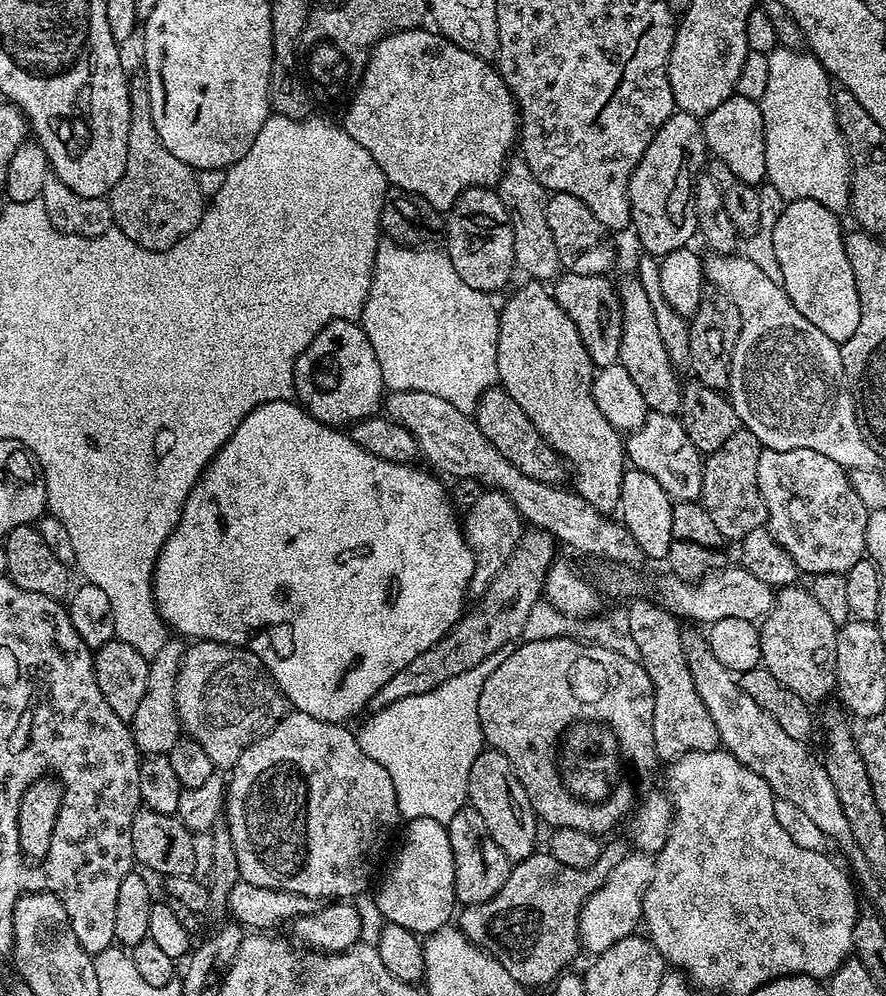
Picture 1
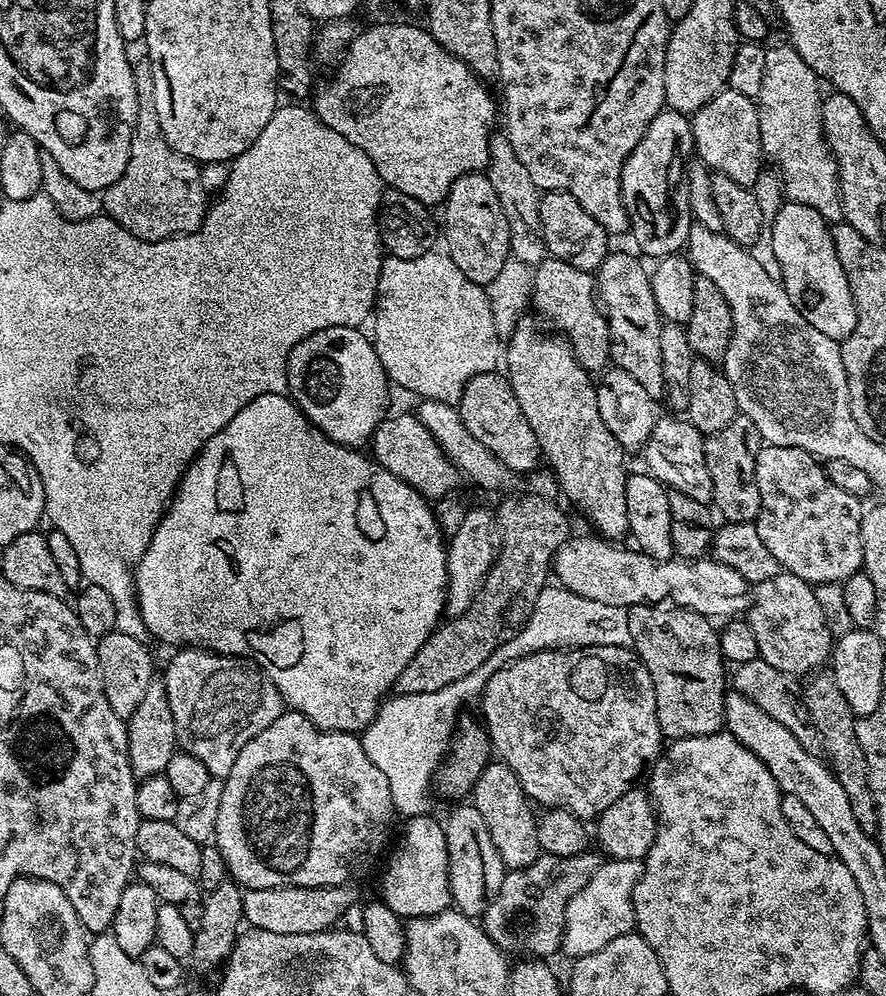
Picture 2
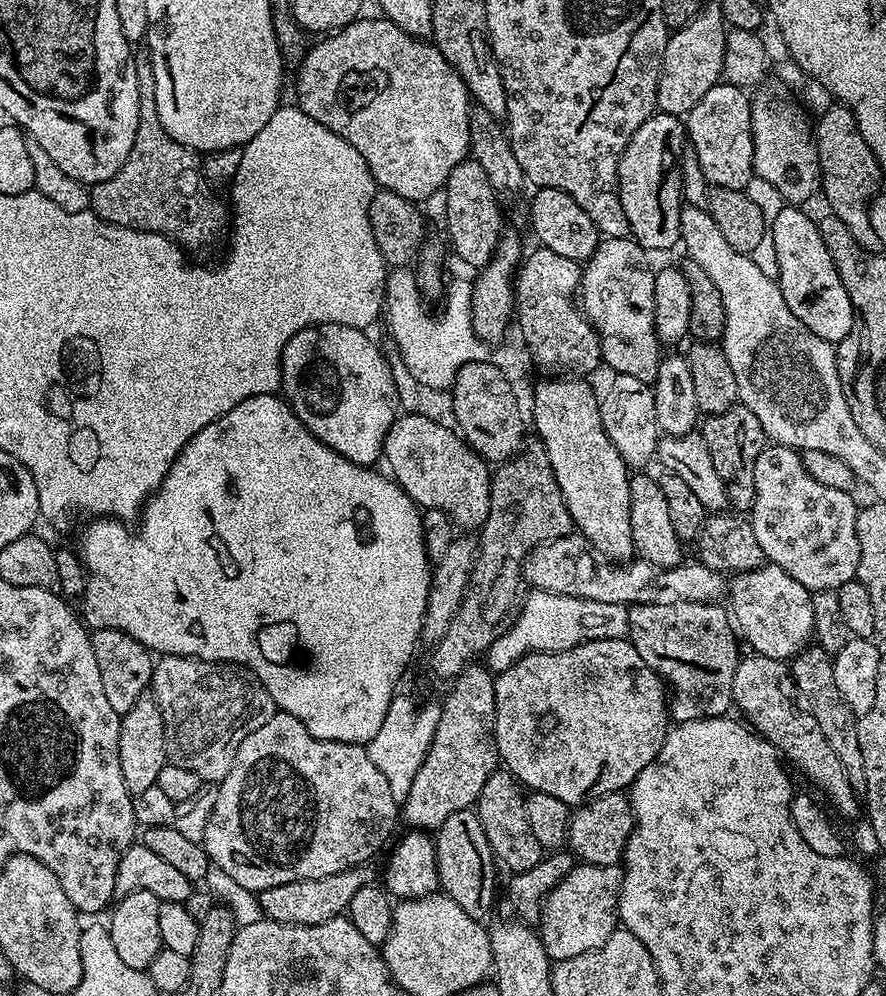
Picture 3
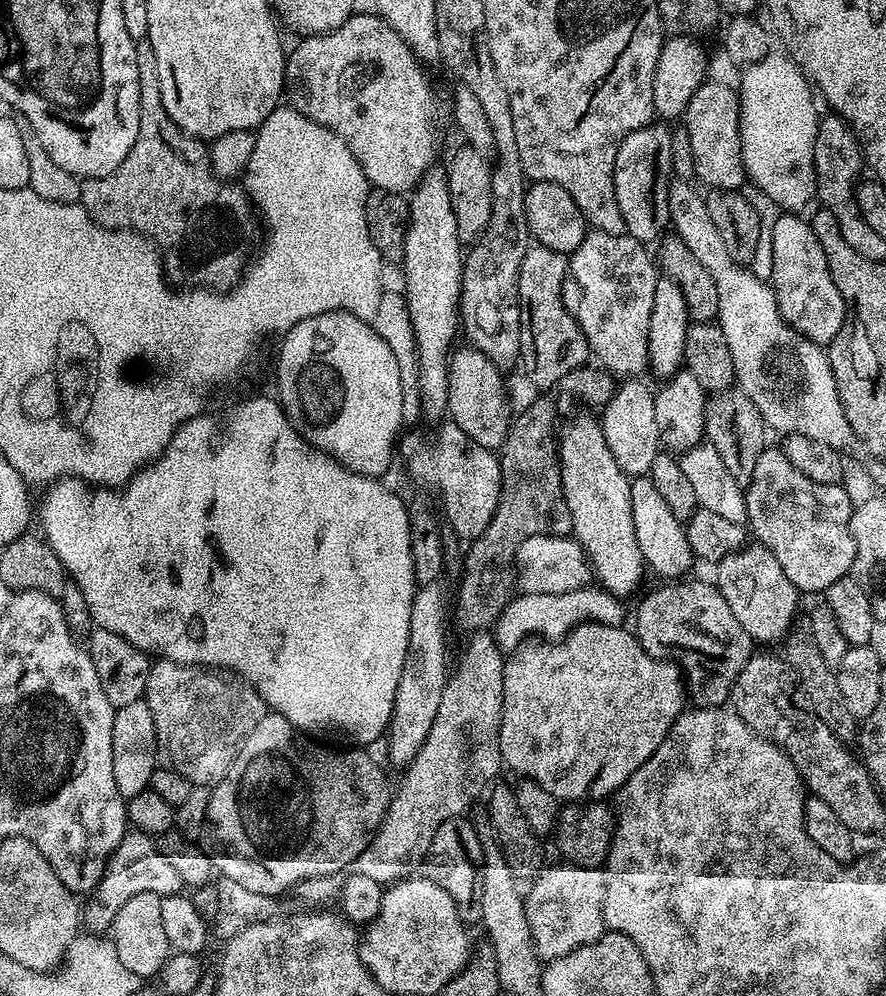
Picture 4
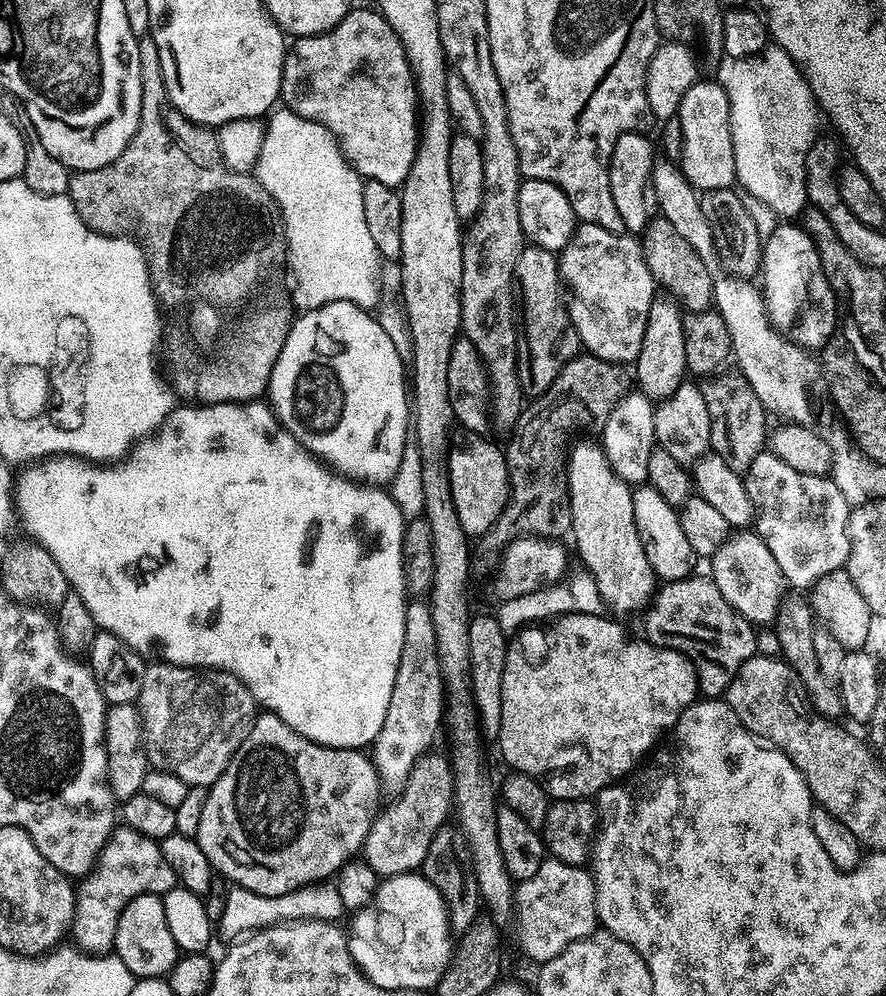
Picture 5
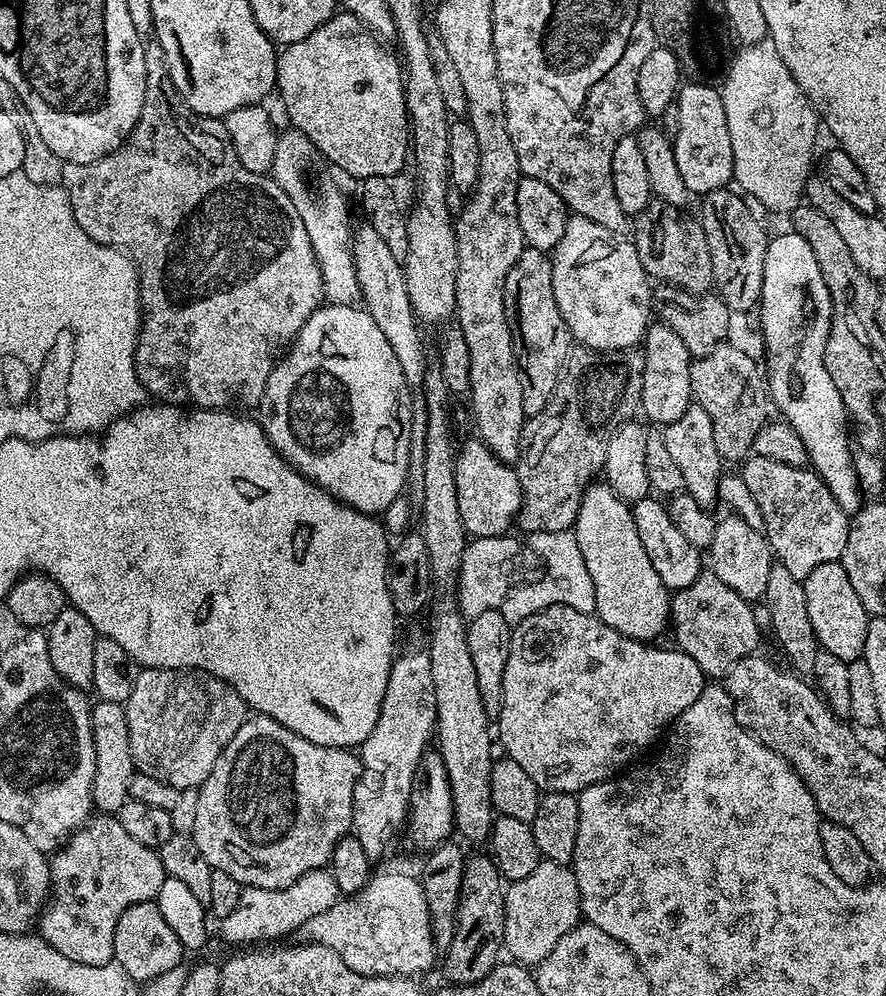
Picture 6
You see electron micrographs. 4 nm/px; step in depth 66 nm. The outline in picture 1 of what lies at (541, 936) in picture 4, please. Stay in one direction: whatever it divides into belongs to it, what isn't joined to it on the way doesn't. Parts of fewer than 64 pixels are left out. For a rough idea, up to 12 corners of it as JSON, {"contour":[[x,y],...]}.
{"contour":[[622,858],[580,911],[583,951],[641,927],[655,859]]}

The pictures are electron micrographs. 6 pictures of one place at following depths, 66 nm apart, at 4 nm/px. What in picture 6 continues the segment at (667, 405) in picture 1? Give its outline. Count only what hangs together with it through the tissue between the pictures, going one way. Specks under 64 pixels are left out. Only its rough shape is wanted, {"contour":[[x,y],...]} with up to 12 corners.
{"contour":[[572,214],[550,259],[573,341],[643,341],[650,277],[627,235]]}

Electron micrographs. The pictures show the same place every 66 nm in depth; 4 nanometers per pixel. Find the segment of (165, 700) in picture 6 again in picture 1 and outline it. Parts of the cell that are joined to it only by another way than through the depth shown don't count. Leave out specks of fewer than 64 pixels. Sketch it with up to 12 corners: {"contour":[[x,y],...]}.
{"contour":[[185,647],[176,717],[231,770],[285,714],[253,652]]}

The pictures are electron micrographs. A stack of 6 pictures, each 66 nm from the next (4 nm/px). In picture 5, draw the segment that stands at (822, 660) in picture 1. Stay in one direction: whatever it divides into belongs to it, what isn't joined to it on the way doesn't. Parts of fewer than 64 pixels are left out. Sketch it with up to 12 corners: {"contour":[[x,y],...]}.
{"contour":[[755,530],[733,531],[710,558],[722,598],[771,625],[786,592]]}

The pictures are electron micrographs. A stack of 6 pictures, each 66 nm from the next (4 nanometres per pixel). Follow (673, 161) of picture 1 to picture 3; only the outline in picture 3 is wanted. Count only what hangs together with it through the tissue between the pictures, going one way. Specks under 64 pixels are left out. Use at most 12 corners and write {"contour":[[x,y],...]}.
{"contour":[[657,110],[618,162],[631,239],[652,254],[680,244],[664,217],[668,144],[681,117]]}

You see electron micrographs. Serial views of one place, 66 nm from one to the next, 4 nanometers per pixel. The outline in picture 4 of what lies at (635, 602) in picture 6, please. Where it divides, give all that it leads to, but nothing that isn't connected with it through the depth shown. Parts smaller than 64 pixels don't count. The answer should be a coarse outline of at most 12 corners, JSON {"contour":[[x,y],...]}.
{"contour":[[599,419],[558,432],[571,535],[603,591],[646,573],[630,477]]}

